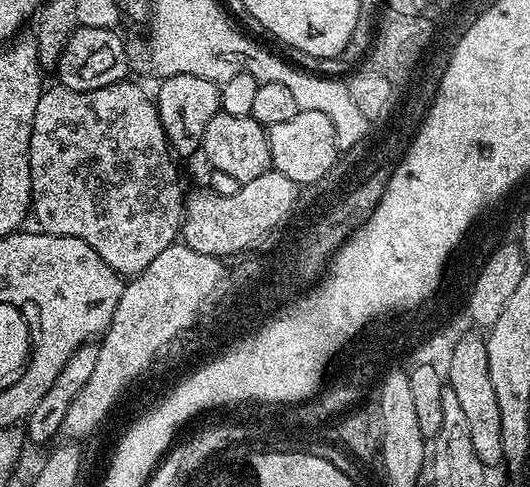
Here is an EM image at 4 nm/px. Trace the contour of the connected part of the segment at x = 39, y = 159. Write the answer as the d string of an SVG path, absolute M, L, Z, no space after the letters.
M132 80L114 82L105 88L93 88L89 92L77 92L73 88L55 84L53 88L44 89L37 100L37 108L33 116L33 132L29 140L29 172L31 173L31 208L33 218L39 221L38 229L45 234L57 236L73 236L85 240L93 252L109 264L120 276L134 276L140 274L149 264L153 264L156 256L161 256L165 248L169 248L180 237L181 219L185 205L184 191L179 191L179 174L175 171L176 159L167 145L167 137L163 131L163 125L159 119L159 111L156 110L152 95L146 94L137 83Z

